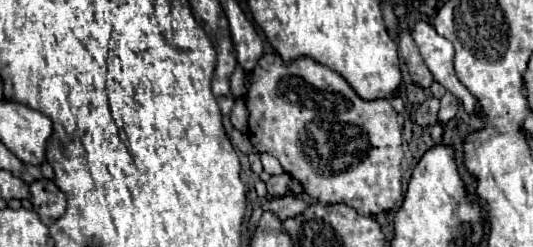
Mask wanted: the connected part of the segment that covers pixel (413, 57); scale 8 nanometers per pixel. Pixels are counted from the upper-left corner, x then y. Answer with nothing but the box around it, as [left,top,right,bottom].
[399,32,433,90]

